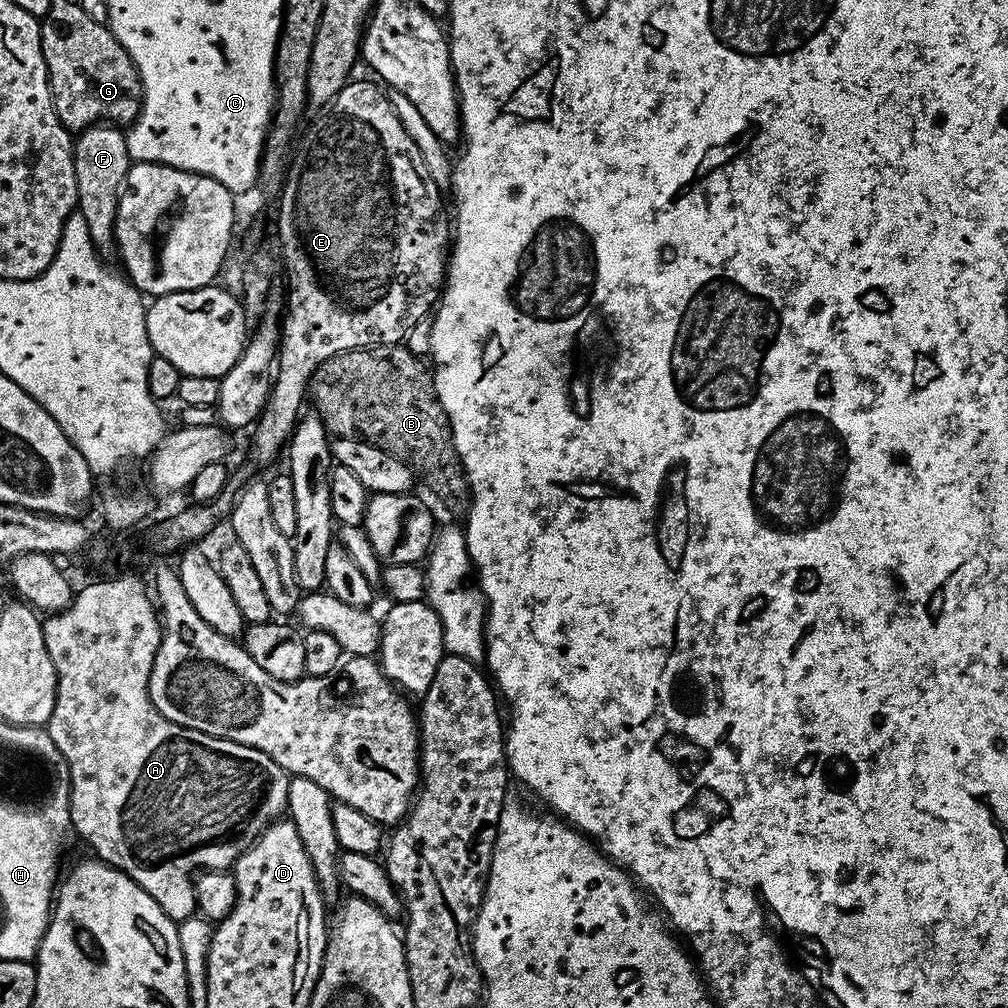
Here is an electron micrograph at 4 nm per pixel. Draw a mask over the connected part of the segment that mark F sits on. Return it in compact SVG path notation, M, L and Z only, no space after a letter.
M108 122L91 124L75 137L72 145L74 158L74 178L76 179L76 207L86 218L90 229L90 242L94 242L101 257L117 251L116 215L120 201L120 188L133 160L128 153L128 137L119 127Z

